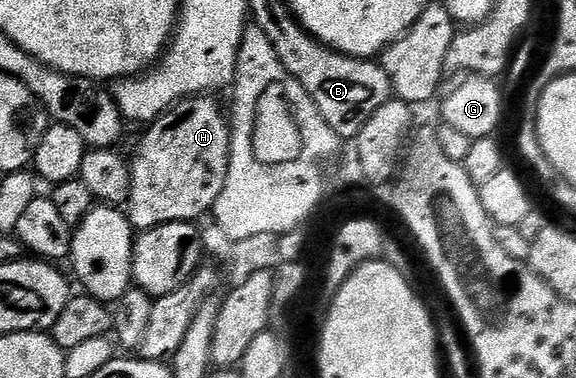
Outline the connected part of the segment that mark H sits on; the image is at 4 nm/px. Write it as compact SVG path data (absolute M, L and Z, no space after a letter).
M210 95L186 97L173 105L164 116L156 118L147 128L150 130L143 135L130 166L132 191L128 202L128 216L135 230L151 229L177 221L197 222L198 217L205 213L207 216L213 210L228 177L231 131L227 114L222 114L221 107L214 99Z

